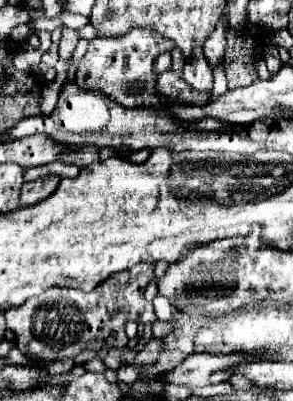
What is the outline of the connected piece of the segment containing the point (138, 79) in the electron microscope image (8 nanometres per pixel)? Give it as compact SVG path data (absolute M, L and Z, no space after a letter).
M132 29L128 35L110 39L96 37L90 41L88 51L76 71L76 83L84 87L84 77L92 77L88 83L90 91L104 93L124 107L162 107L154 95L156 75L152 71L152 63L154 57L164 51L172 51L168 39L162 39L158 33L148 29Z

